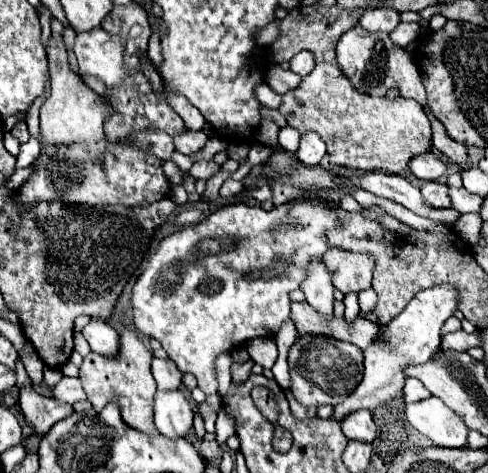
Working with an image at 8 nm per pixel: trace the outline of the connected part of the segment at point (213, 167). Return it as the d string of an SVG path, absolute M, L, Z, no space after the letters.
M196 161L190 169L190 175L196 179L210 179L214 173L218 173L220 165L216 165L214 161Z

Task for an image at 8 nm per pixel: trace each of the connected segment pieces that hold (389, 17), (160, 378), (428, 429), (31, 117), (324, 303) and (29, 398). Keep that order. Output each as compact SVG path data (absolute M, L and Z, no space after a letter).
M370 9L362 15L360 25L368 31L384 31L384 33L392 33L396 29L396 25L400 23L398 13L394 9Z
M154 359L152 375L158 383L158 389L178 389L182 385L182 377L184 377L184 373L170 359Z
M424 399L412 405L404 407L406 419L414 429L418 429L422 435L432 439L438 447L450 447L460 449L468 447L468 427L442 403L442 399Z
M38 97L38 99L34 101L34 105L32 105L30 111L28 111L28 119L26 119L26 125L28 125L30 133L36 135L38 139L40 139L40 131L38 131L38 109L40 109L40 105L42 105L42 97Z
M322 261L310 263L310 277L304 281L302 291L306 295L306 301L320 313L332 315L332 303L334 303L334 285L330 281L330 275Z
M30 379L20 389L20 401L18 403L20 403L20 409L22 409L24 417L26 417L26 421L40 435L46 435L60 419L66 419L68 415L74 413L74 409L70 405L58 403L54 399L46 399L40 393L36 393Z

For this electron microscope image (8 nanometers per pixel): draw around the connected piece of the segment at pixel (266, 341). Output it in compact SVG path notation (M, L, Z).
M260 337L260 339L252 339L246 345L246 351L250 353L252 361L262 365L264 369L272 369L276 357L278 357L278 349L276 349L276 341L270 337Z

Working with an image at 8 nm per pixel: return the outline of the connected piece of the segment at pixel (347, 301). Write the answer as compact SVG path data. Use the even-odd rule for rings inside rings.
M348 293L348 295L344 297L344 305L344 317L348 323L352 323L360 312L360 305L358 305L358 293Z

